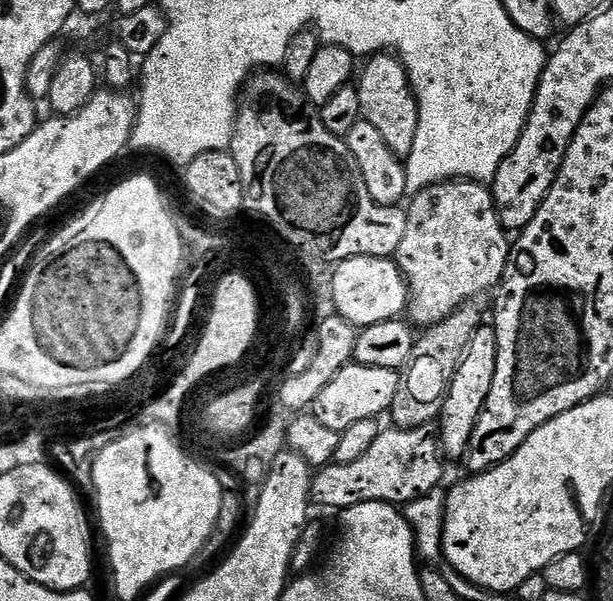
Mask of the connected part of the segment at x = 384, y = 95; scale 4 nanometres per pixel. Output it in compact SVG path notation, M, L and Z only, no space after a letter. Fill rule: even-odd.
M390 52L373 55L366 67L361 67L356 78L360 100L361 121L373 124L380 136L388 143L388 148L396 156L405 160L416 144L416 124L418 123L418 101L410 86L410 77L401 58Z

